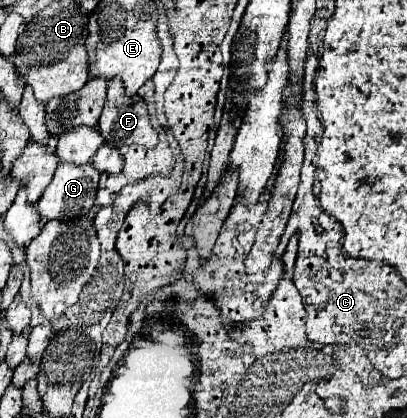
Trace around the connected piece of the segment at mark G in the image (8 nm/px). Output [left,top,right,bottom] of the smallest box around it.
[37,162,99,220]

